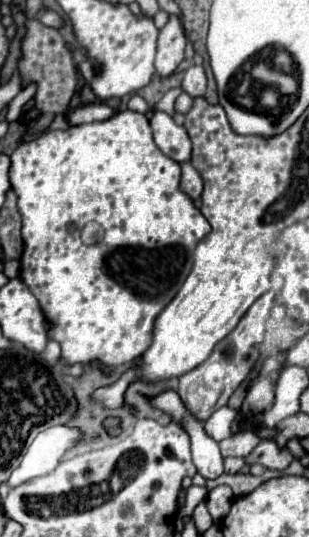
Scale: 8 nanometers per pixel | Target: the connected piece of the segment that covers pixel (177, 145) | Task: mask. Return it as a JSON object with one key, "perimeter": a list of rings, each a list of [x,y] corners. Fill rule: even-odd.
{"perimeter":[[[154,111],[150,125],[154,131],[154,141],[166,157],[174,159],[176,163],[190,161],[192,143],[188,131],[182,125],[176,125],[174,119],[162,111]]]}

